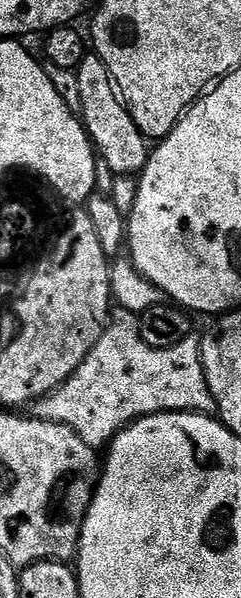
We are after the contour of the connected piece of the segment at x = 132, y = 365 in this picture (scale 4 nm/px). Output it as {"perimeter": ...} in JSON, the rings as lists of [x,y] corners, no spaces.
{"perimeter":[[[114,325],[111,329],[103,328],[101,330],[100,336],[95,340],[93,347],[90,348],[90,354],[78,364],[77,371],[65,383],[53,389],[52,392],[47,393],[46,396],[40,397],[37,401],[33,402],[32,413],[39,421],[51,421],[57,425],[66,425],[72,431],[76,431],[76,435],[80,435],[80,439],[84,439],[86,445],[98,451],[101,450],[101,445],[102,448],[109,446],[110,442],[127,425],[137,421],[139,417],[151,417],[153,413],[185,413],[187,411],[194,411],[201,406],[198,404],[201,403],[202,397],[204,401],[206,396],[206,376],[204,376],[200,368],[200,345],[197,340],[189,341],[189,339],[183,339],[181,341],[175,341],[173,345],[170,345],[166,349],[157,349],[156,347],[148,347],[148,343],[144,343],[144,339],[133,328],[122,330],[120,326]]]}

